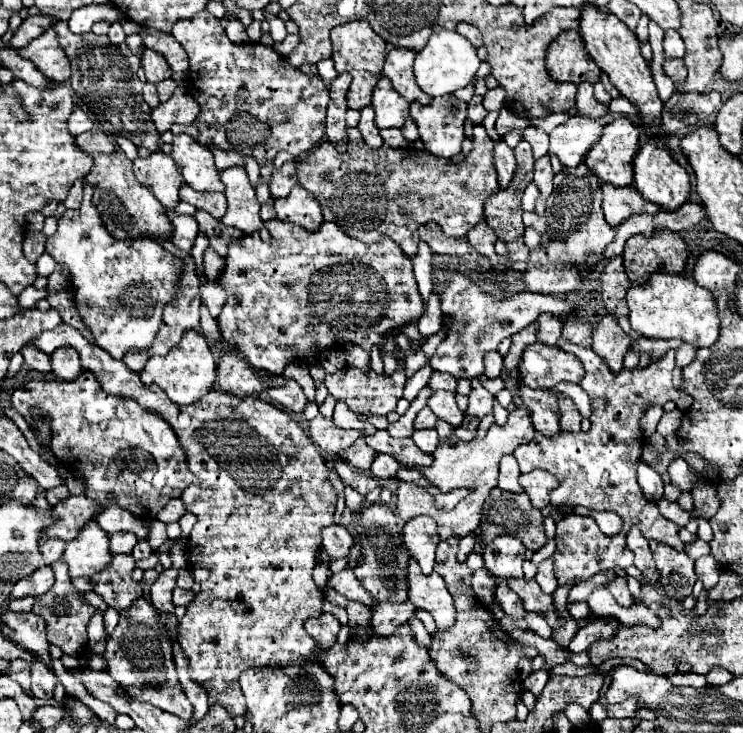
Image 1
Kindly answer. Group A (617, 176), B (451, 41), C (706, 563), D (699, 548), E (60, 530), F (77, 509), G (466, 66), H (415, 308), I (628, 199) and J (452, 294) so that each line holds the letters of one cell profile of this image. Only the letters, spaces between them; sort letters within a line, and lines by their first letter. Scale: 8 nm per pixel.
A
B G
C
D
E F
H
I
J

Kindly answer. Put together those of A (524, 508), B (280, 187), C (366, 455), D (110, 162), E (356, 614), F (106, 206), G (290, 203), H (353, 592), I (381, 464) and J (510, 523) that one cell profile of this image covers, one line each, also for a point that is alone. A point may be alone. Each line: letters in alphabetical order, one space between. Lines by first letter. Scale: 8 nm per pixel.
A J
B
C
D F
E
G
H
I

